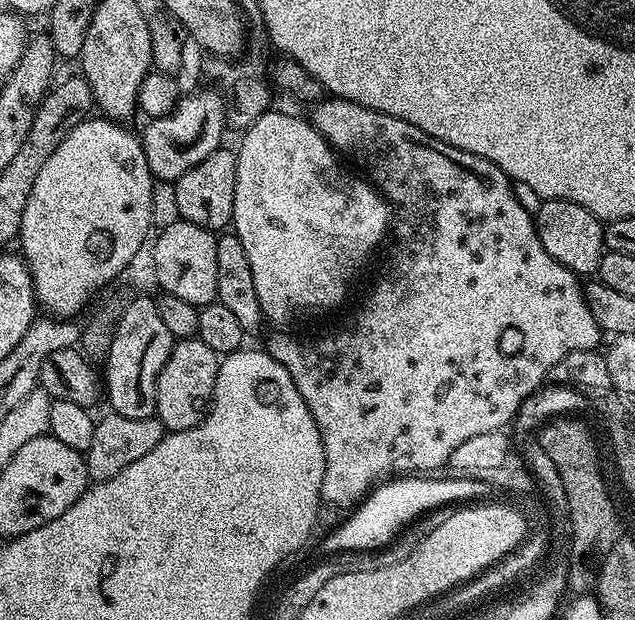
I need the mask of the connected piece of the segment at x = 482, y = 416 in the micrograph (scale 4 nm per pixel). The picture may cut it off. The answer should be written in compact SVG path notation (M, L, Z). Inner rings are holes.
M333 95L323 96L321 99L313 102L311 113L308 113L308 120L317 127L322 133L322 137L326 142L334 148L335 153L351 157L362 170L368 174L369 180L373 182L379 193L390 202L391 206L396 207L396 220L392 225L392 237L394 233L394 246L390 249L390 270L387 271L386 277L382 277L374 285L374 290L367 295L362 301L362 306L354 313L354 322L346 325L343 329L338 329L335 333L330 333L327 337L289 337L286 333L278 333L271 339L268 344L268 352L276 358L277 361L288 371L288 375L292 375L292 383L296 383L296 391L300 391L300 395L304 399L304 403L308 403L308 409L312 411L312 417L316 419L318 430L322 436L324 443L324 459L326 466L324 467L324 479L322 480L322 499L328 506L339 505L340 508L349 510L351 507L357 506L360 501L379 483L387 482L393 478L400 478L403 475L430 475L441 465L445 466L449 462L452 451L456 451L456 447L460 447L460 443L465 443L467 439L473 439L475 435L484 435L484 431L496 431L497 429L505 430L509 421L513 422L517 418L519 409L522 408L524 402L530 400L535 393L543 388L542 380L545 382L550 376L550 369L556 367L556 363L560 363L560 359L564 359L564 355L568 355L572 351L584 351L585 349L598 349L600 343L598 340L604 337L601 329L598 328L596 319L592 319L592 311L588 311L588 303L586 302L586 294L584 292L583 282L580 280L579 274L574 273L568 267L564 267L564 263L556 263L556 259L552 259L552 255L548 255L548 251L544 251L544 243L540 243L538 232L534 230L534 218L531 210L526 210L522 206L520 198L514 194L515 186L510 178L504 175L504 171L500 171L500 167L496 167L496 163L488 163L488 159L484 159L480 155L472 155L468 151L460 151L460 147L452 147L448 143L444 143L440 139L436 139L432 135L428 135L424 131L420 131L420 127L412 127L412 123L408 123L404 119L396 119L396 115L384 115L380 111L372 111L368 107L364 107L360 103L352 103L346 101L342 97Z

